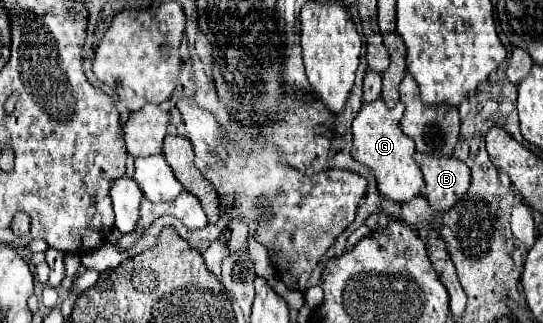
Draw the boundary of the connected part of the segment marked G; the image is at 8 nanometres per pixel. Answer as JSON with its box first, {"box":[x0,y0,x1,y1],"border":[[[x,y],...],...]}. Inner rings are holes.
{"box":[352,99,424,203],"border":[[[376,99],[372,103],[364,103],[360,113],[352,121],[352,133],[354,133],[352,157],[374,171],[380,197],[396,203],[412,201],[414,197],[422,195],[424,187],[422,171],[414,163],[414,141],[400,129],[402,113],[404,103],[396,103],[396,107],[388,109],[382,99]]]}

